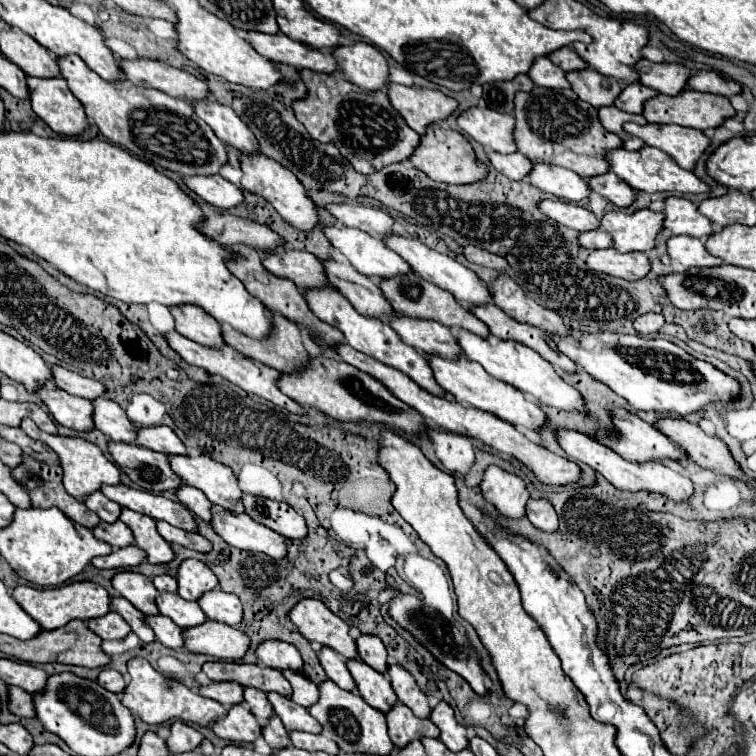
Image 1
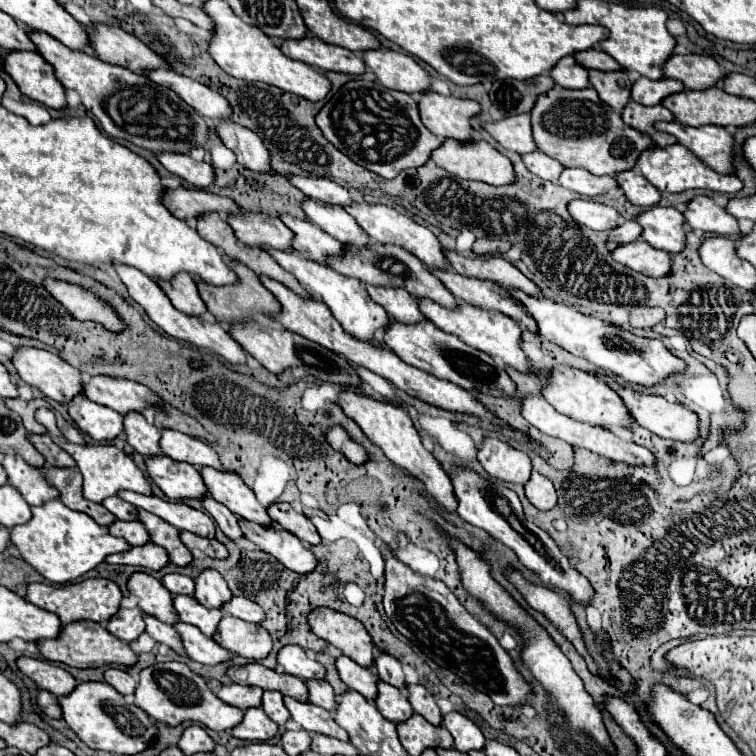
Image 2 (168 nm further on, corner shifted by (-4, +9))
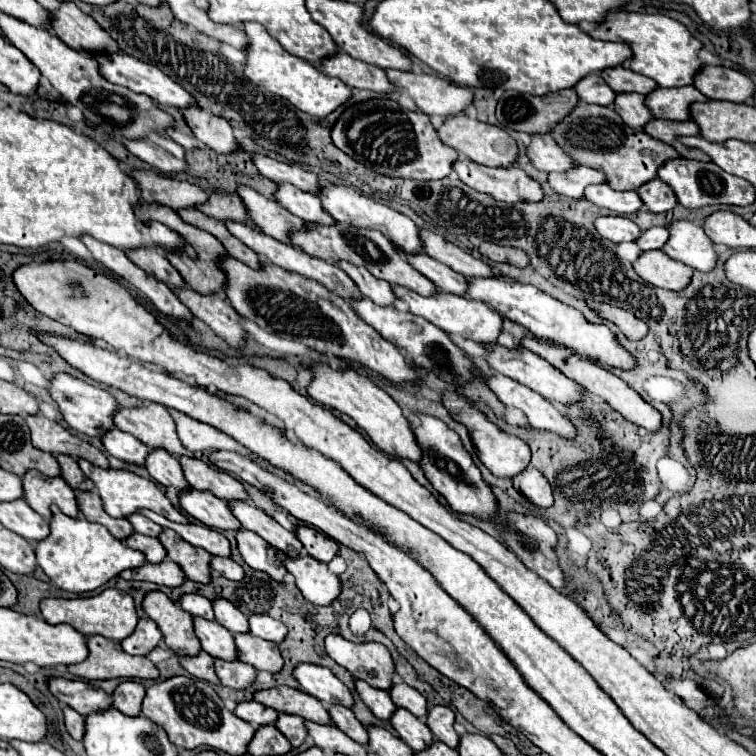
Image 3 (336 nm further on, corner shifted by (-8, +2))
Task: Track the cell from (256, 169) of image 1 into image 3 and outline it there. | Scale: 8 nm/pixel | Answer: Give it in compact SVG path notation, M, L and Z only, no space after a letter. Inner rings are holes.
M201 108L183 110L183 116L185 116L189 128L193 130L195 138L199 142L207 144L211 150L215 150L219 154L233 154L237 150L243 150L233 134L231 124L225 118L211 116L211 114L203 112Z

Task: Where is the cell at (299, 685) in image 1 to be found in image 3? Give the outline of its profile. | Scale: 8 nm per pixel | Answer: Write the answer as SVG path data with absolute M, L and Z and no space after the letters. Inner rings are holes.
M331 704L329 706L329 716L335 722L335 726L339 730L343 730L349 738L353 738L355 742L367 744L367 734L365 734L365 726L353 716L353 712L341 704Z

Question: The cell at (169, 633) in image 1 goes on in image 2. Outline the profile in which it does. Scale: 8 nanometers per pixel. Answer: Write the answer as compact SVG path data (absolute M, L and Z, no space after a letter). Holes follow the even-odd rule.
M177 623L175 629L179 631L185 651L193 661L199 661L203 665L219 665L219 663L229 663L233 659L233 653L217 645L213 639L205 637L197 627Z

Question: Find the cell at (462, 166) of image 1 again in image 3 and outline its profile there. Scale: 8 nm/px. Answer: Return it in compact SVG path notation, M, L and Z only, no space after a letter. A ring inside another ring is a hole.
M459 158L453 172L473 190L489 194L503 202L537 202L543 198L541 186L529 178L517 164L489 168L469 158Z

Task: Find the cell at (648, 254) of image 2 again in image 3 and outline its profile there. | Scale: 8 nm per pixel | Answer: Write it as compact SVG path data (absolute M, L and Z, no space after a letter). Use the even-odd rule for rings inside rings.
M661 250L643 252L633 262L633 268L645 282L665 290L683 290L693 274L693 268L665 256Z

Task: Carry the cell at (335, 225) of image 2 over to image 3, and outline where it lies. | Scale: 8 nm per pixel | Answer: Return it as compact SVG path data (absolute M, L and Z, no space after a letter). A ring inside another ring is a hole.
M279 186L275 198L277 202L281 202L281 206L285 206L291 214L303 218L305 222L313 222L319 226L333 226L337 222L323 210L321 200L315 194L297 190L295 186Z

